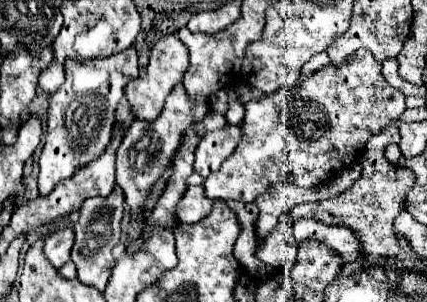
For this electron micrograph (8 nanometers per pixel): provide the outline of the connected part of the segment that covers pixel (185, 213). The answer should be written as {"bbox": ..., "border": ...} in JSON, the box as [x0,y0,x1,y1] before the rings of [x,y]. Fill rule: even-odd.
{"bbox":[177,185,213,223],"border":[[[203,185],[197,187],[187,187],[185,195],[177,203],[177,217],[181,223],[195,223],[201,221],[213,207],[213,201],[205,197]]]}

